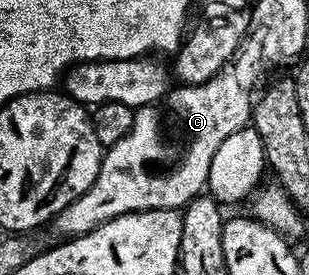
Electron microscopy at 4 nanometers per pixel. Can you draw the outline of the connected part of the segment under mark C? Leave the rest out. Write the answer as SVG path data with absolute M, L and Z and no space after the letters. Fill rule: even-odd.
M238 51L218 73L206 79L206 83L181 84L179 87L169 88L159 103L140 106L134 115L134 127L130 127L130 135L107 146L106 152L101 156L98 179L94 179L90 191L74 199L74 203L70 203L57 217L52 218L51 228L56 228L61 233L61 238L71 239L81 237L82 234L97 229L102 223L127 213L141 213L151 209L183 210L189 201L201 196L203 189L200 188L208 181L208 172L212 169L216 152L225 148L228 137L234 135L234 131L245 128L251 122L254 104L252 89L273 69L270 63L250 59Z

